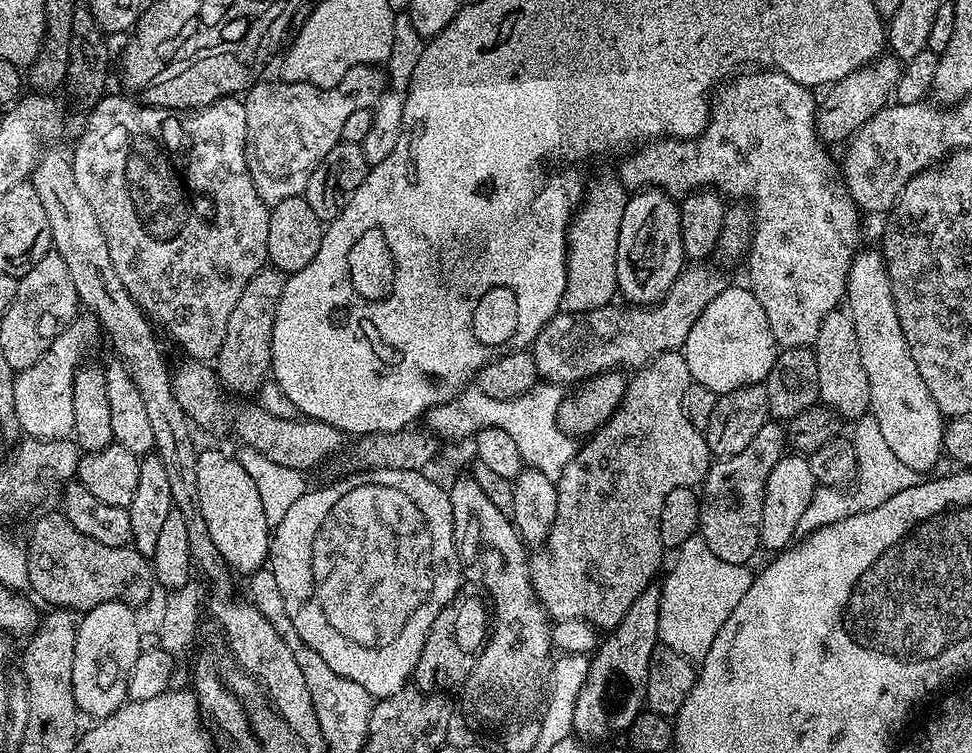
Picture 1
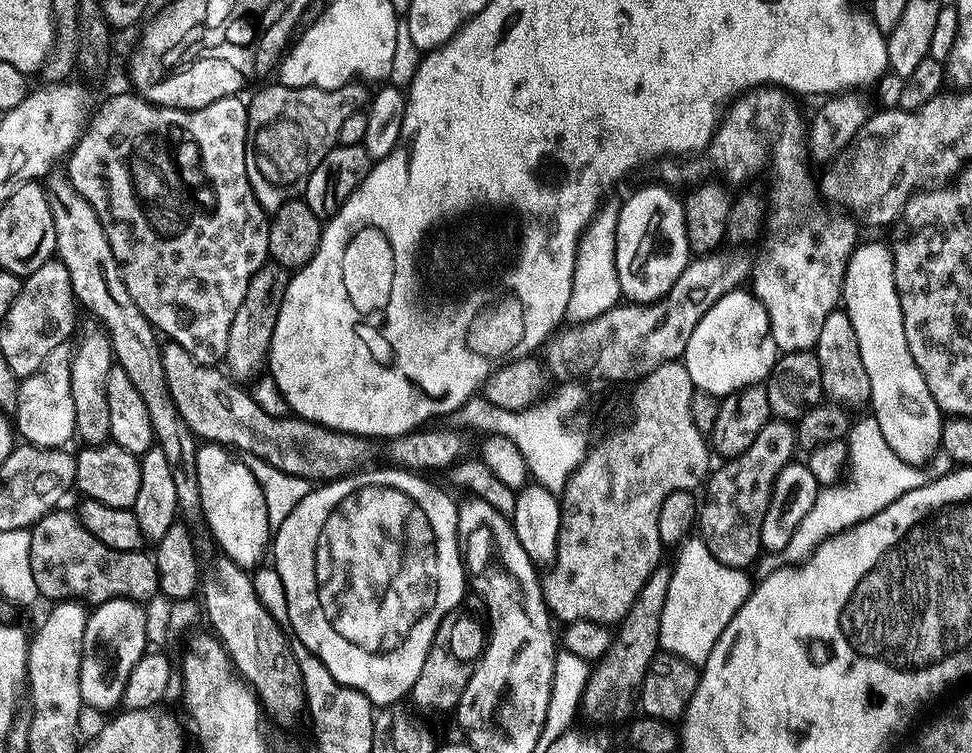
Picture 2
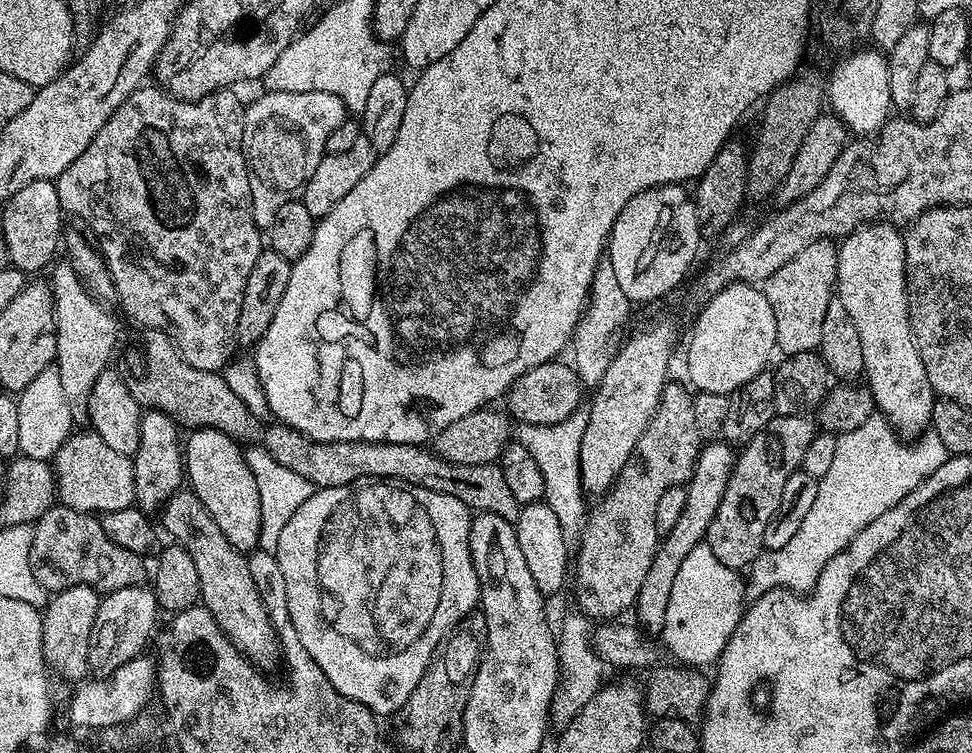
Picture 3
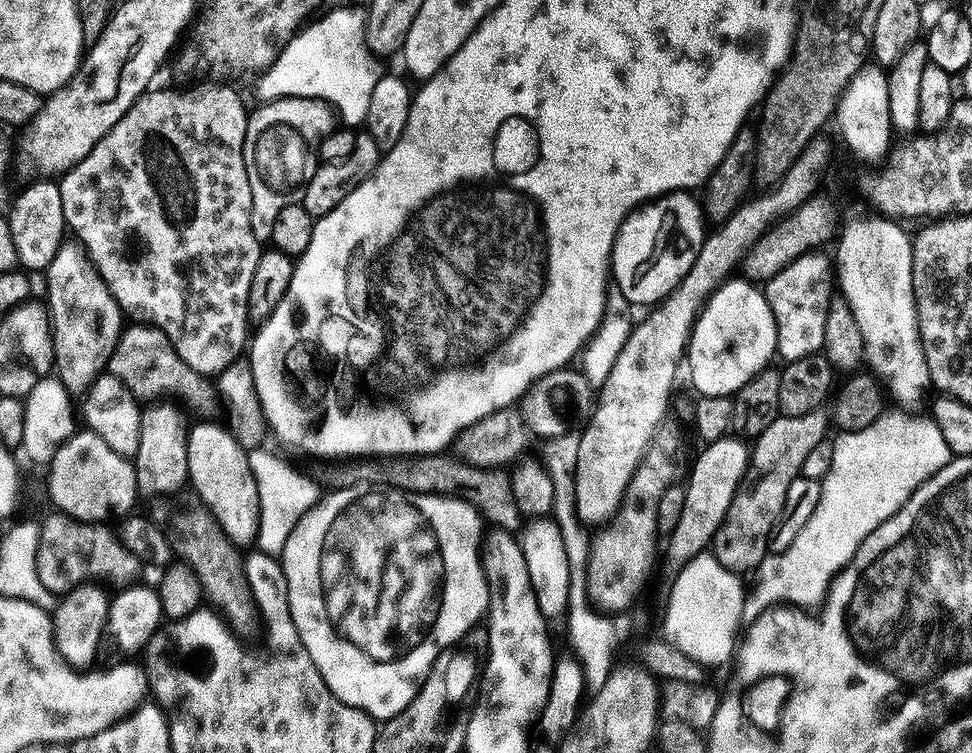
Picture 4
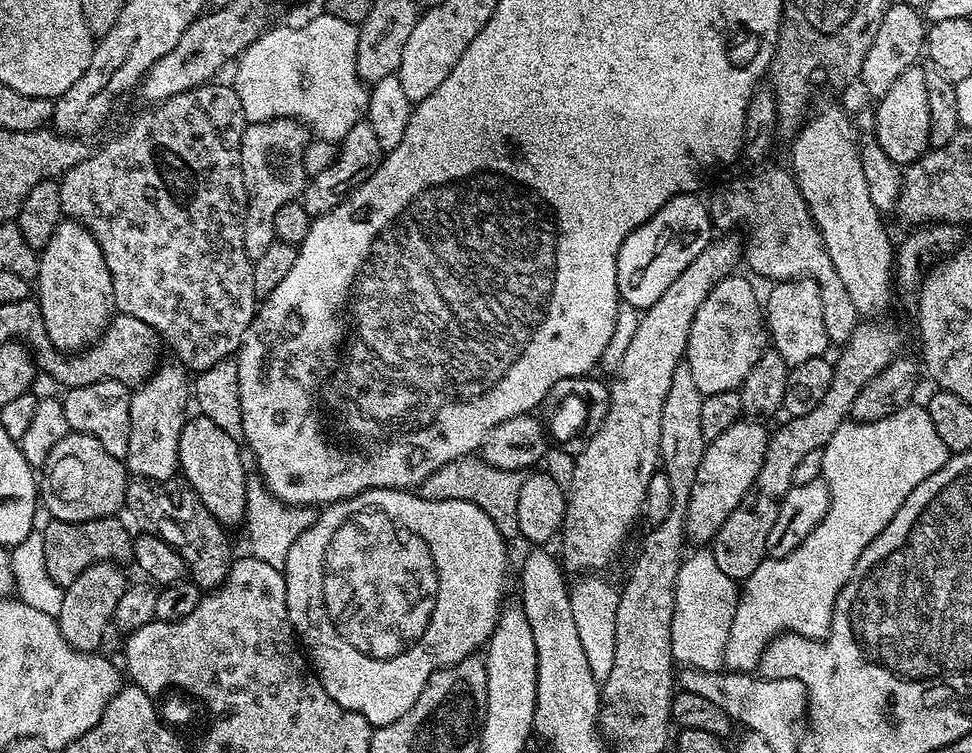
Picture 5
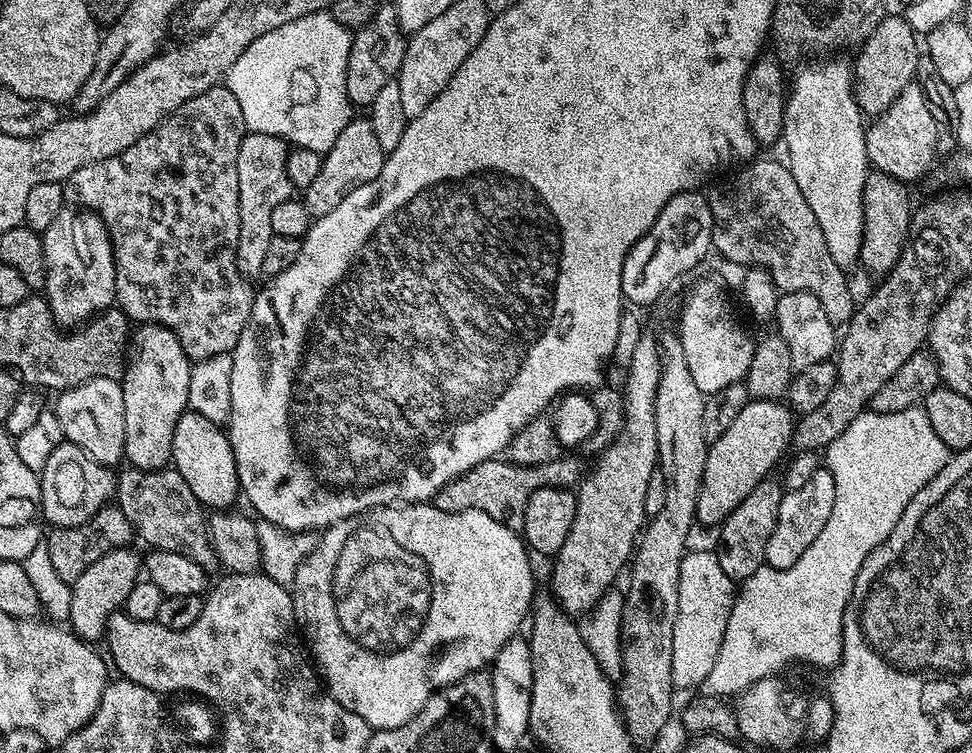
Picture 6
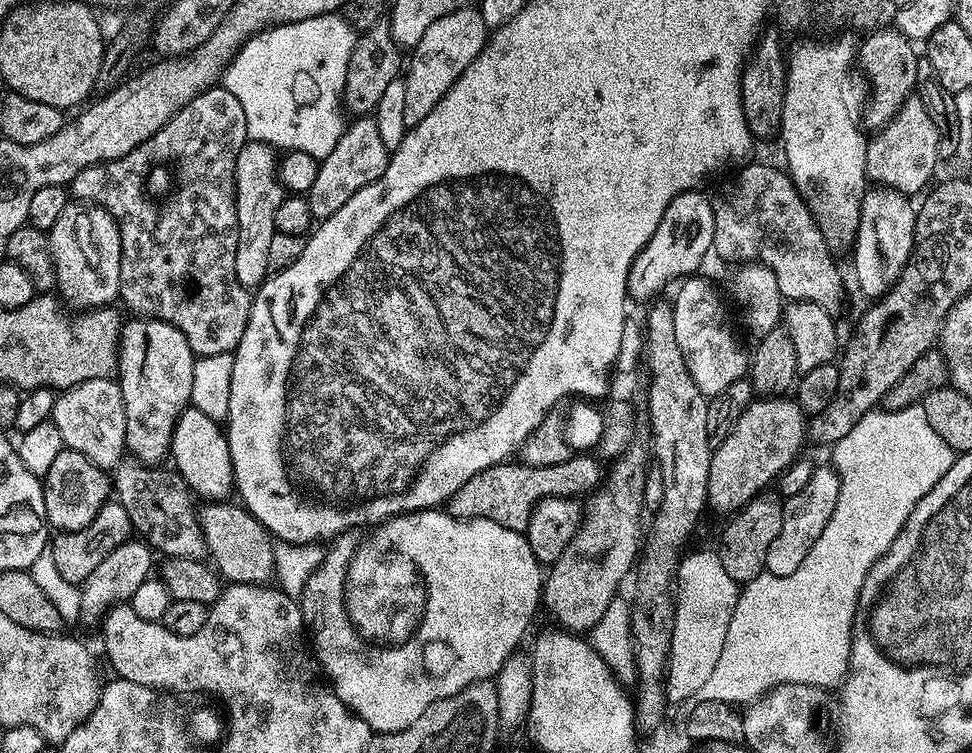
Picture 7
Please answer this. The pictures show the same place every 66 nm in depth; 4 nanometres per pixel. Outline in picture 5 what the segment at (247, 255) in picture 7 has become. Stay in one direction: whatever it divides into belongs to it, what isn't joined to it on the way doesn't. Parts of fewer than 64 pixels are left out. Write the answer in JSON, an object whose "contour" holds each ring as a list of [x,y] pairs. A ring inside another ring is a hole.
{"contour":[[[267,120],[248,124],[240,143],[240,163],[245,180],[244,238],[249,259],[255,262],[277,240],[274,217],[281,206],[293,203],[303,193],[306,177],[302,158],[308,145],[310,132],[299,120]]]}

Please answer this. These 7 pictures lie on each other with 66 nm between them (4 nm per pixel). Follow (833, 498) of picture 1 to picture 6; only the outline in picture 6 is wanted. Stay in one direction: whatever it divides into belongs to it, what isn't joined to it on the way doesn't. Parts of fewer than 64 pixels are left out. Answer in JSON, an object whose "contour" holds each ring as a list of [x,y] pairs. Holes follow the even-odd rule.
{"contour":[[[923,407],[898,410],[894,414],[878,414],[865,410],[861,416],[854,418],[838,438],[826,449],[826,467],[834,478],[834,510],[830,510],[830,519],[826,526],[810,542],[806,554],[794,562],[786,570],[763,567],[754,570],[750,578],[739,585],[736,601],[730,610],[730,622],[726,622],[726,634],[722,634],[722,647],[718,649],[718,662],[714,662],[714,670],[704,680],[703,695],[721,698],[739,697],[750,686],[767,680],[773,674],[780,674],[784,664],[791,660],[801,660],[804,664],[813,664],[816,668],[831,670],[840,662],[844,649],[842,626],[844,611],[848,599],[852,597],[854,582],[858,578],[858,570],[862,570],[862,562],[875,548],[894,530],[898,518],[902,518],[902,510],[942,470],[948,461],[950,449],[944,445],[942,438],[934,434],[934,426],[930,426],[930,418],[926,418]]]}

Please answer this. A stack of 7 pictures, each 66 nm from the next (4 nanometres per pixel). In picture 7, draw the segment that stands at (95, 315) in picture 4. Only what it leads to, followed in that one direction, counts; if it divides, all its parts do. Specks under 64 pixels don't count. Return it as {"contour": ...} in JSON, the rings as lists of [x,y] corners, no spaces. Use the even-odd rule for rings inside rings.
{"contour":[[[69,202],[50,230],[50,247],[56,266],[56,288],[65,301],[91,310],[111,305],[112,299],[119,297],[120,231],[116,219],[105,208],[87,202]]]}

